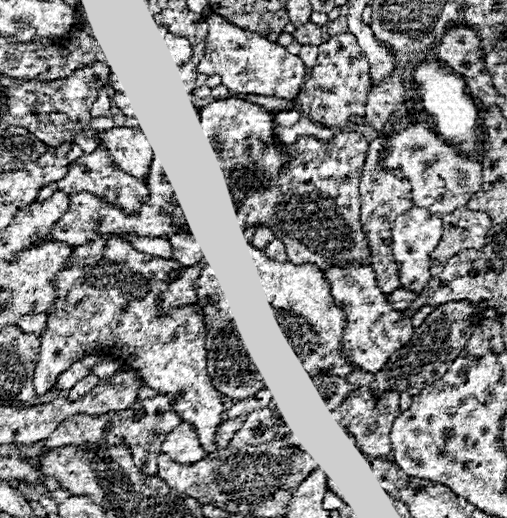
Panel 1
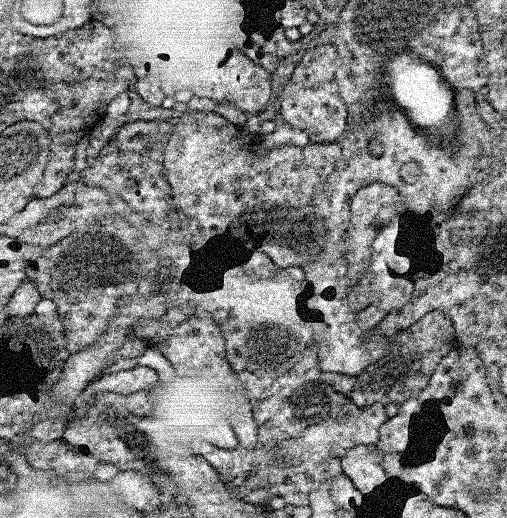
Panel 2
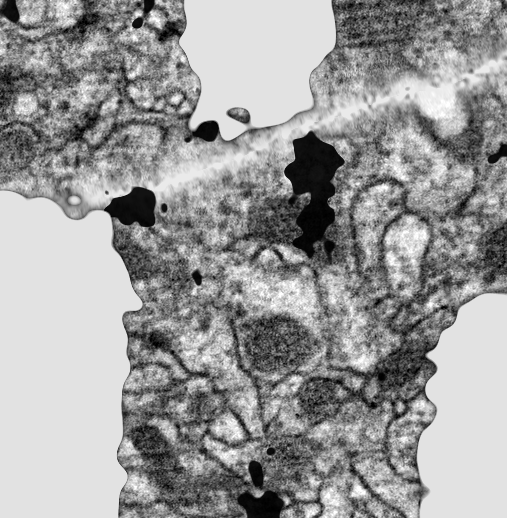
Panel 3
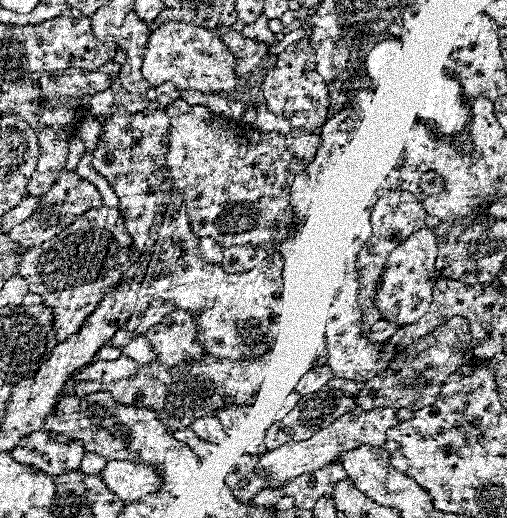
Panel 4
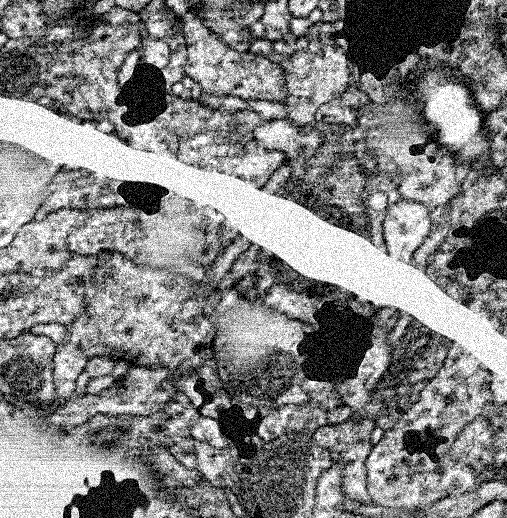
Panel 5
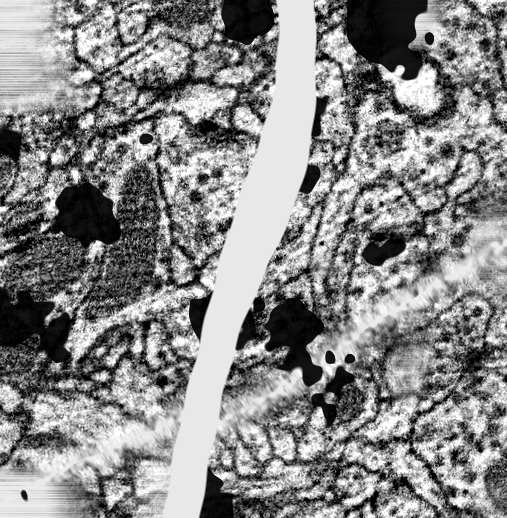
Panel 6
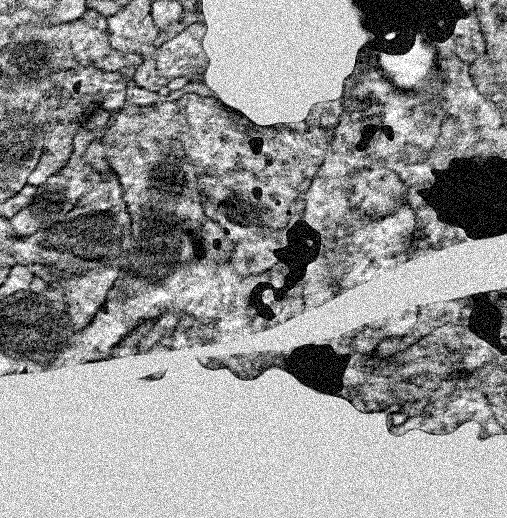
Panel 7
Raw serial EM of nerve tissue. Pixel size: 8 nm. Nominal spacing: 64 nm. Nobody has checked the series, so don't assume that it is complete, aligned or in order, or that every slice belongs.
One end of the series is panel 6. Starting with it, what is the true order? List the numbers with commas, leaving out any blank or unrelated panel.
6, 7, 4, 2, 3, 1, 5

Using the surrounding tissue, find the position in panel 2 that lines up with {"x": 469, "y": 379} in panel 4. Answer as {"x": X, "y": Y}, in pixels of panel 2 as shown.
{"x": 455, "y": 371}

